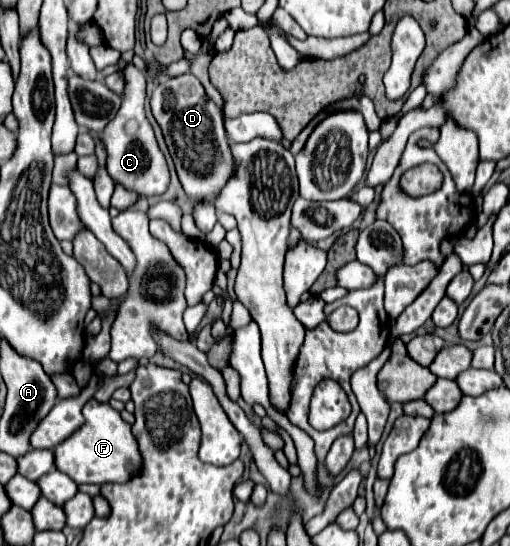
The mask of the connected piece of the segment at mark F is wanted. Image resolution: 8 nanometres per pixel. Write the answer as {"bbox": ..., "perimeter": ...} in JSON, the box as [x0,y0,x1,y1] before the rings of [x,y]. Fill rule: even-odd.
{"bbox":[55,398,143,484],"perimeter":[[[91,398],[83,406],[85,424],[75,436],[55,446],[55,466],[65,472],[77,484],[107,484],[107,482],[127,482],[137,470],[143,468],[143,456],[139,452],[139,444],[131,432],[131,424],[127,424],[121,414],[105,402],[97,402]]]}

